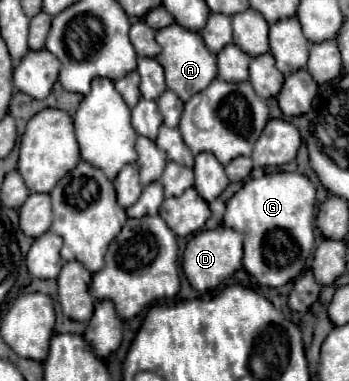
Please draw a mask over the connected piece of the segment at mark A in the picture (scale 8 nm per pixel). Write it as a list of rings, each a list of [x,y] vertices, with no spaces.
[[[176,23],[170,27],[164,27],[156,33],[156,41],[162,47],[162,53],[156,57],[156,61],[166,71],[166,85],[170,91],[174,91],[182,101],[188,101],[198,91],[206,89],[210,81],[218,75],[216,67],[216,55],[208,51],[208,47],[202,43],[200,33],[186,31],[184,27],[178,27]]]

